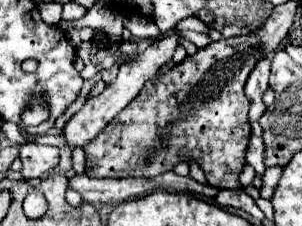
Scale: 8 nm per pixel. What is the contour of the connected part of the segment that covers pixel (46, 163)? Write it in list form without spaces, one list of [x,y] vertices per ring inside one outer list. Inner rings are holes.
[[[24,143],[20,147],[20,159],[24,163],[22,175],[24,179],[40,177],[42,173],[54,169],[58,165],[58,149],[50,145],[40,145],[40,143]]]

